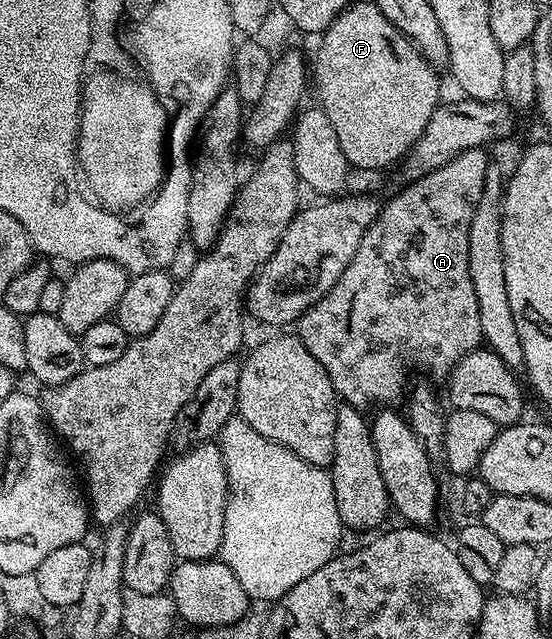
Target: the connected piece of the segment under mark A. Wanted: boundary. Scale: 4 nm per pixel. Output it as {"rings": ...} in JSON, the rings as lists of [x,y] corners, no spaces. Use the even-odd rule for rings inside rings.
{"rings":[[[481,148],[478,150],[464,150],[454,160],[450,160],[445,166],[439,166],[436,170],[431,170],[428,174],[423,174],[421,178],[409,181],[405,190],[400,190],[387,203],[383,203],[380,215],[372,222],[372,226],[362,236],[362,244],[358,244],[358,252],[354,252],[354,260],[346,264],[346,272],[318,304],[314,304],[300,317],[298,323],[298,337],[306,348],[310,348],[310,356],[326,368],[326,376],[330,376],[330,384],[334,384],[337,395],[347,405],[357,408],[372,406],[371,408],[392,408],[397,405],[396,401],[403,399],[406,394],[406,387],[409,385],[408,373],[417,366],[420,370],[425,370],[434,377],[443,379],[451,374],[452,369],[471,350],[481,349],[484,336],[481,321],[478,318],[478,301],[474,294],[473,281],[470,278],[469,245],[467,241],[470,233],[471,217],[474,216],[475,206],[478,204],[482,194],[484,181],[486,180],[486,170],[490,163],[489,151]]]}

